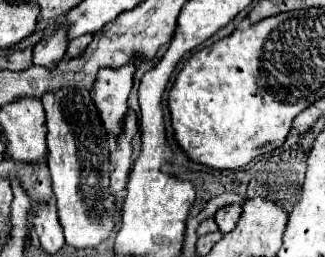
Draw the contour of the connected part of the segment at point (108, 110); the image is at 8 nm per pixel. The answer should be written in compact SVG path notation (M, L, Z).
M134 63L116 71L104 69L96 77L96 87L92 89L96 107L100 111L100 119L104 119L104 127L112 137L120 133L120 123L124 121L124 115L128 111L126 101L132 89L132 75Z

